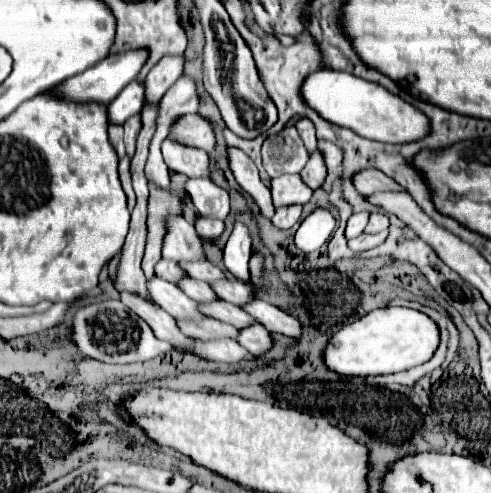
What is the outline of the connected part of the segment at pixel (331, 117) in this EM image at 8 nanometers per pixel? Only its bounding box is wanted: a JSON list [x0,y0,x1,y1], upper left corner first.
[301,68,429,144]

